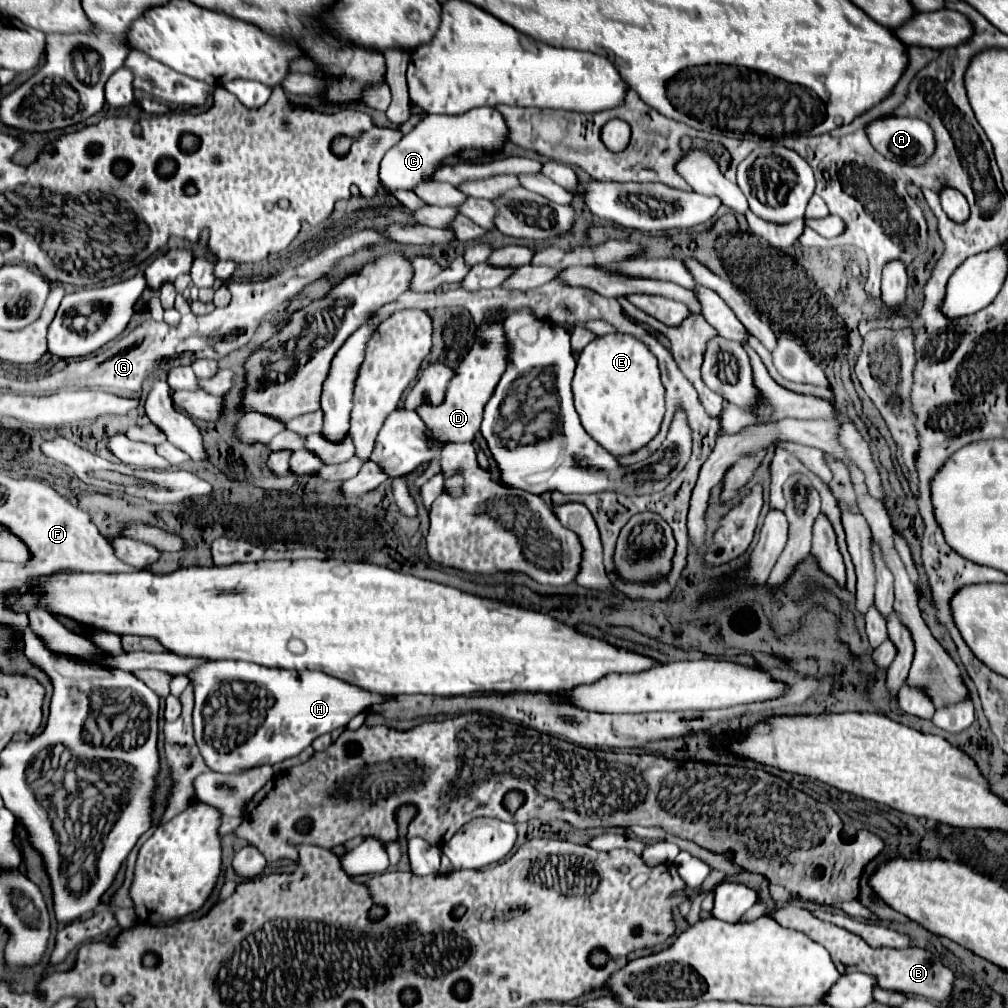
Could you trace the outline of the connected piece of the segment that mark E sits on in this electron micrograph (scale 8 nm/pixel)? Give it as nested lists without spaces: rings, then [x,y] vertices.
[[[614,332],[594,338],[580,352],[572,390],[582,426],[614,456],[642,448],[660,430],[664,418],[664,386],[660,382],[658,362],[634,336]]]

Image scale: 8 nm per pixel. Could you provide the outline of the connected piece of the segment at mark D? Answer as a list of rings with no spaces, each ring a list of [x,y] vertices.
[[[500,320],[484,326],[476,334],[480,334],[486,340],[486,344],[484,346],[474,344],[472,350],[464,356],[464,360],[458,366],[452,382],[448,384],[446,400],[440,406],[420,406],[416,410],[420,414],[420,418],[426,422],[426,426],[428,426],[428,434],[434,436],[440,442],[474,440],[476,432],[480,430],[482,410],[484,410],[486,402],[490,400],[502,372],[506,370],[508,352],[506,352],[506,346],[504,346],[504,334],[502,334]]]

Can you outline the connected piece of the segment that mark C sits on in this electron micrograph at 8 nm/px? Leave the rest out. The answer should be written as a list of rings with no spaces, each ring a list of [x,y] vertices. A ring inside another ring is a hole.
[[[490,106],[468,110],[468,114],[428,114],[400,144],[392,146],[380,164],[380,182],[386,190],[414,190],[420,182],[430,182],[432,174],[442,166],[446,158],[456,156],[460,150],[484,150],[500,152],[508,142],[508,126],[504,116]]]

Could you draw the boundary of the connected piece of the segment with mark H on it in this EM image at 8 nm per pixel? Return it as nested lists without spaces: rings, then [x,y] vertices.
[[[218,660],[208,662],[188,674],[194,682],[194,738],[206,766],[220,774],[238,774],[264,764],[276,764],[286,758],[298,756],[314,738],[346,726],[358,712],[378,702],[386,696],[366,692],[338,678],[322,672],[292,672],[280,668],[256,666],[250,662]]]

